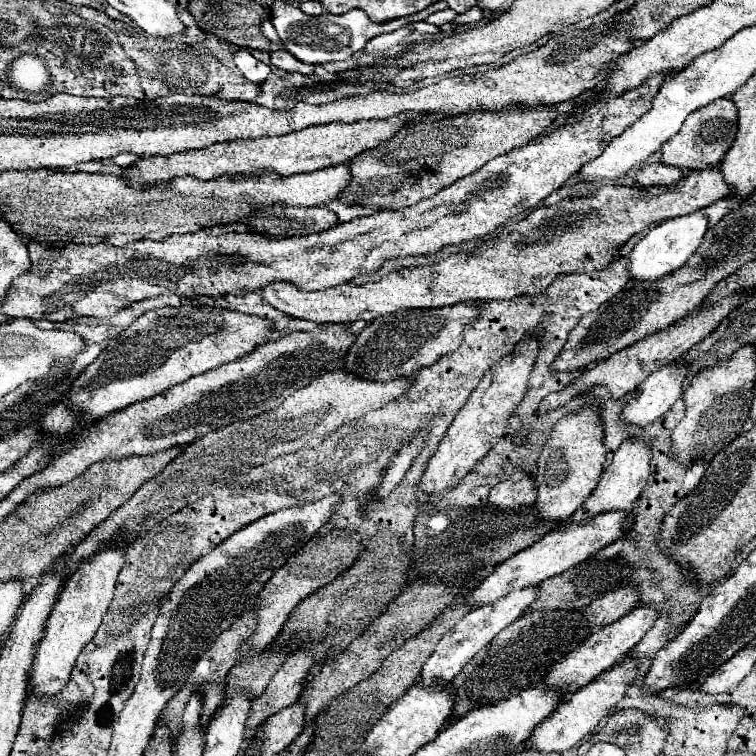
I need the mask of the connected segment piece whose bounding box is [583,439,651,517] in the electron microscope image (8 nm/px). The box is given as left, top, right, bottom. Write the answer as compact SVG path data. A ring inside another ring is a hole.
M631 439L623 443L617 453L611 459L611 465L603 471L595 491L589 495L589 499L583 503L583 509L589 517L595 517L599 513L609 513L609 511L625 511L625 515L631 515L635 501L639 499L647 477L649 477L649 445L641 439Z

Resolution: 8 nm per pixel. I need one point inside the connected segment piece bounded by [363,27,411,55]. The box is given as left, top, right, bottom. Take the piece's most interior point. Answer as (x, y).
(389, 41)

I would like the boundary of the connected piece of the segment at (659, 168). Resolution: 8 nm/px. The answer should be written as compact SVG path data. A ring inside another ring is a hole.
M651 163L645 165L639 173L637 173L637 181L643 187L653 187L653 185L677 185L681 181L681 177L685 177L685 173L677 167L667 167L663 163Z

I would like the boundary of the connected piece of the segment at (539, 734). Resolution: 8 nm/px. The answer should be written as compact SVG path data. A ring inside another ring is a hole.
M623 659L621 663L613 665L609 671L601 673L595 681L591 681L587 687L569 695L569 699L565 699L557 707L557 711L553 711L553 715L549 715L549 719L545 719L545 723L541 723L541 727L537 727L537 731L533 731L533 735L525 741L523 749L539 751L539 753L561 753L561 751L575 747L585 735L589 735L599 725L599 721L603 717L609 715L609 711L615 707L615 703L625 695L627 685L635 679L635 675L637 675L635 661Z

